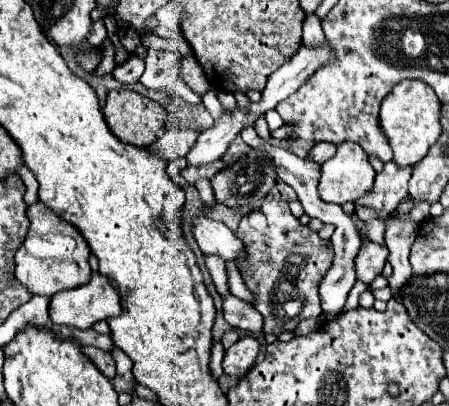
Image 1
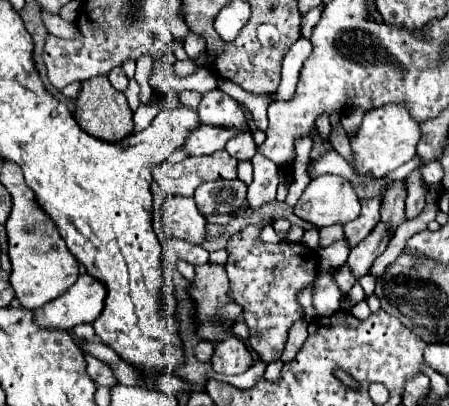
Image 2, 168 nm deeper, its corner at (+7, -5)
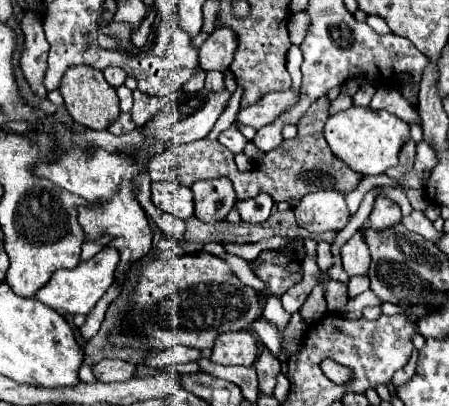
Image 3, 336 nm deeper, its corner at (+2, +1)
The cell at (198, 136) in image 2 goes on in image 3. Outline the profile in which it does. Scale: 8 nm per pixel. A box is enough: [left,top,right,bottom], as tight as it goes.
[236,88,300,130]

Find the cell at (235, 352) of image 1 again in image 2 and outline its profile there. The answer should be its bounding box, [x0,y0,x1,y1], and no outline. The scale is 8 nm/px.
[211,336,253,374]

